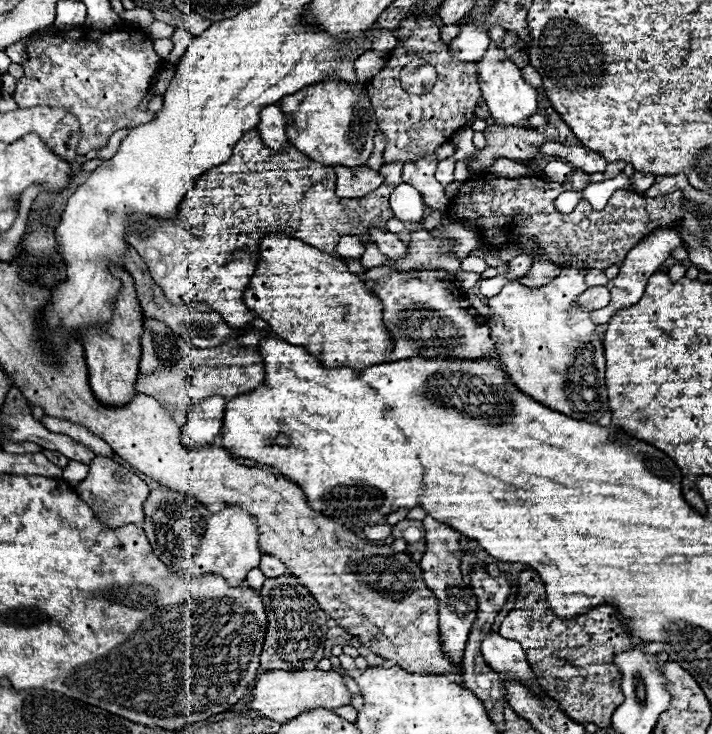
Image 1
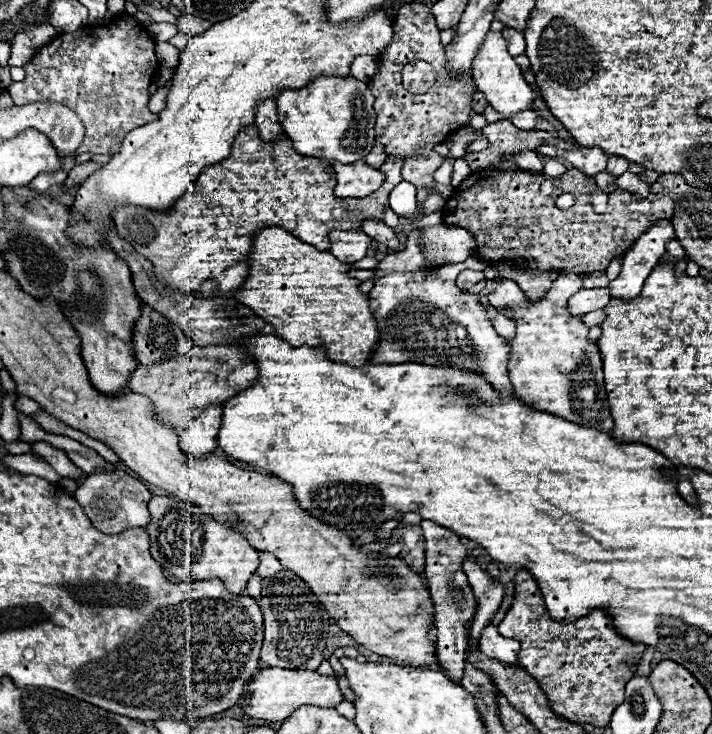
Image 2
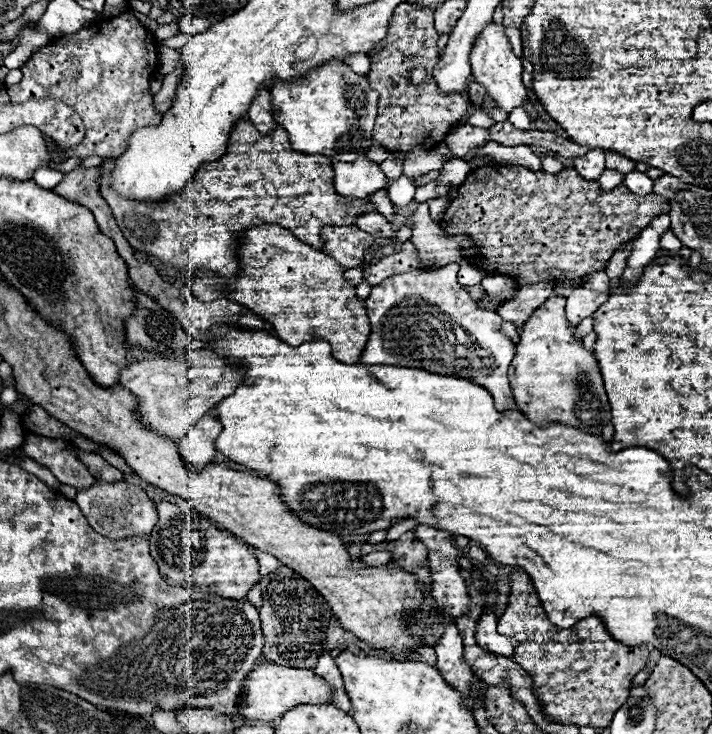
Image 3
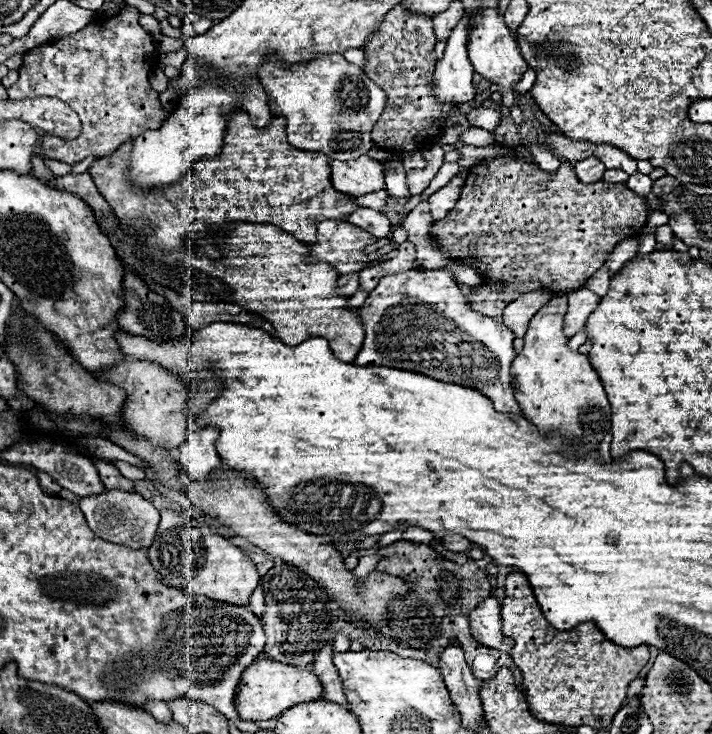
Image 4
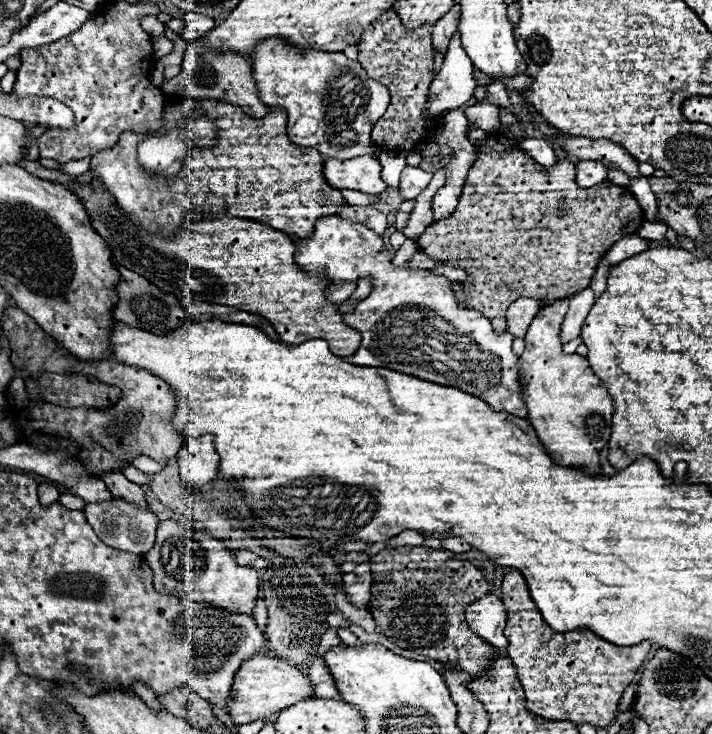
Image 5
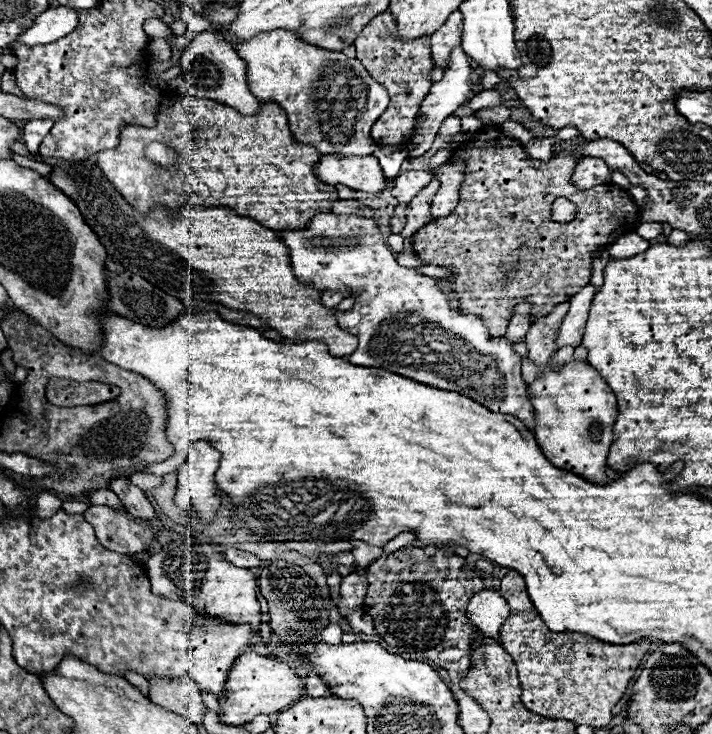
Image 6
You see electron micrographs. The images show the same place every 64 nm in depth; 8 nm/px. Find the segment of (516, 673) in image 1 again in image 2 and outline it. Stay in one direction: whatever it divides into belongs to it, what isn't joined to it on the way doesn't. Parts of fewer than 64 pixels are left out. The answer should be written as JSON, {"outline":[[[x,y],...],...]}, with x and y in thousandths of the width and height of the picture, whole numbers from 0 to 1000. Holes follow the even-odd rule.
{"outline":[[[685,850],[683,861],[674,864],[671,883],[691,899],[705,899],[708,905],[728,905],[730,875],[722,869],[702,866],[697,858],[697,850]]]}

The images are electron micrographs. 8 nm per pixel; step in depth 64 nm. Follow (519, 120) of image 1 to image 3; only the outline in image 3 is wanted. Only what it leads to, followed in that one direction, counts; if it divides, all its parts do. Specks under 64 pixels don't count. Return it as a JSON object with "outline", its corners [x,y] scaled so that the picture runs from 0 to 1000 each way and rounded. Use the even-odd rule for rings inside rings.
{"outline":[[[688,30],[680,44],[674,44],[674,49],[669,52],[663,71],[660,71],[660,84],[663,84],[663,104],[683,117],[685,128],[697,136],[697,142],[711,150],[719,153],[722,147],[733,144],[733,136],[739,134],[739,120],[733,117],[733,82],[728,76],[722,76],[719,71],[719,60],[713,54],[713,49],[708,46],[708,35]]]}

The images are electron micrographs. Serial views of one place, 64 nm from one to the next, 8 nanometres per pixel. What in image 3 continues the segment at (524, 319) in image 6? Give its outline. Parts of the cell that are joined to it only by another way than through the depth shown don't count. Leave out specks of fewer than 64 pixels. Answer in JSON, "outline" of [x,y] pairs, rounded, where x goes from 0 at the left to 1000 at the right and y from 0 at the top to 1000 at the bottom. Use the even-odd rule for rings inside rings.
{"outline":[[[764,381],[756,387],[739,387],[730,392],[730,401],[725,406],[719,406],[713,414],[708,414],[699,422],[699,428],[708,439],[719,439],[730,455],[742,431],[756,417],[761,417],[761,411],[767,411],[770,403],[775,403],[775,398],[778,398],[778,384],[772,381]]]}

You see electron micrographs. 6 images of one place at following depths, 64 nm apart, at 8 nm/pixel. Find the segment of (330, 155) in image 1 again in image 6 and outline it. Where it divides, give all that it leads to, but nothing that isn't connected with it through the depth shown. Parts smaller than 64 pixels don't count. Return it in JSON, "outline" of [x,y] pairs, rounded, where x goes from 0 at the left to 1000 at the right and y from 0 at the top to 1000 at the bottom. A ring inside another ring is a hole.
{"outline":[[[382,41],[354,49],[351,54],[334,54],[317,46],[317,54],[329,63],[334,76],[346,84],[346,106],[351,125],[365,139],[388,139],[393,142],[407,163],[410,185],[419,193],[435,196],[447,202],[449,210],[480,210],[480,213],[517,213],[525,207],[528,196],[520,188],[520,174],[531,158],[545,147],[548,131],[542,120],[520,106],[511,90],[500,79],[489,79],[472,68],[455,68],[433,60],[416,44],[404,41]]]}

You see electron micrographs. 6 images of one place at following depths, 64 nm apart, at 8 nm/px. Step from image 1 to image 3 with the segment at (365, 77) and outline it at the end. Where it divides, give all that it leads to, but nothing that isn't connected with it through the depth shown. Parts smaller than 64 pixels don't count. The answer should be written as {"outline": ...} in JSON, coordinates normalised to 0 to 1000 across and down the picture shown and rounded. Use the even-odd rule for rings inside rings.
{"outline":[[[492,74],[492,76],[486,76],[483,84],[486,84],[492,93],[497,93],[500,98],[506,98],[508,104],[514,104],[517,95],[520,95],[520,82],[517,82],[514,74]]]}

